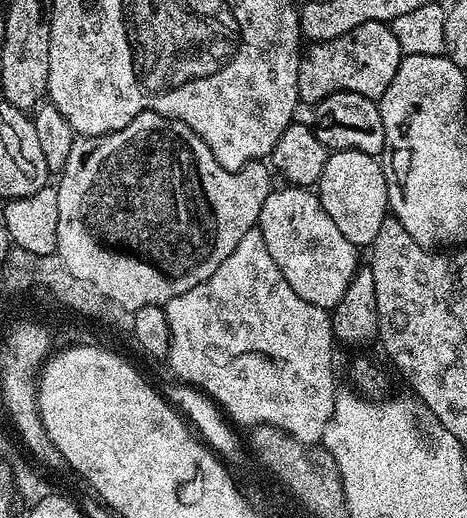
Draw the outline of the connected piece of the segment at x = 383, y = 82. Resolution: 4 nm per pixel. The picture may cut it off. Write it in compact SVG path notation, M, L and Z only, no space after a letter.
M365 22L349 30L349 34L341 34L341 38L321 40L308 48L311 49L306 49L299 61L299 98L308 106L338 92L365 94L365 98L379 101L389 90L389 82L393 82L393 74L397 74L397 66L405 55L387 22Z

